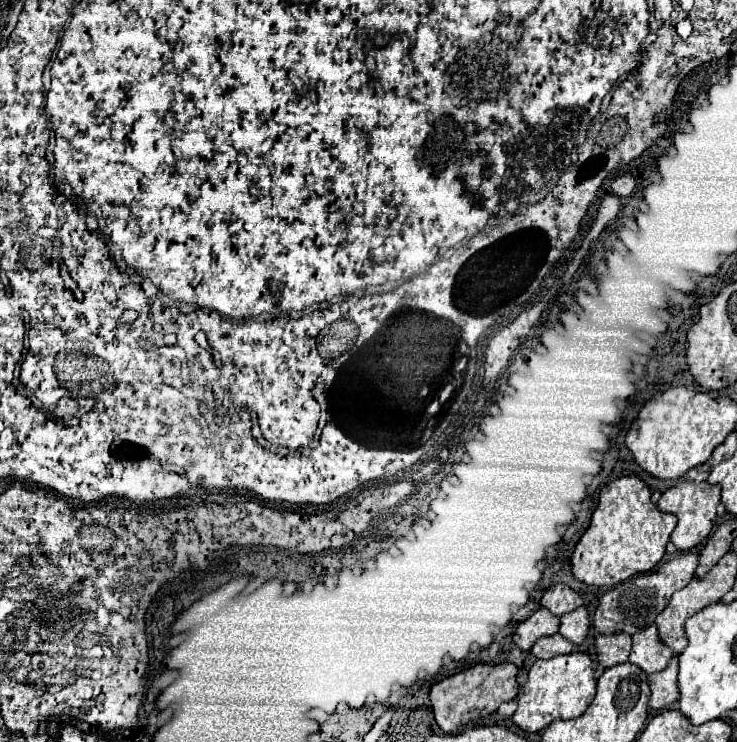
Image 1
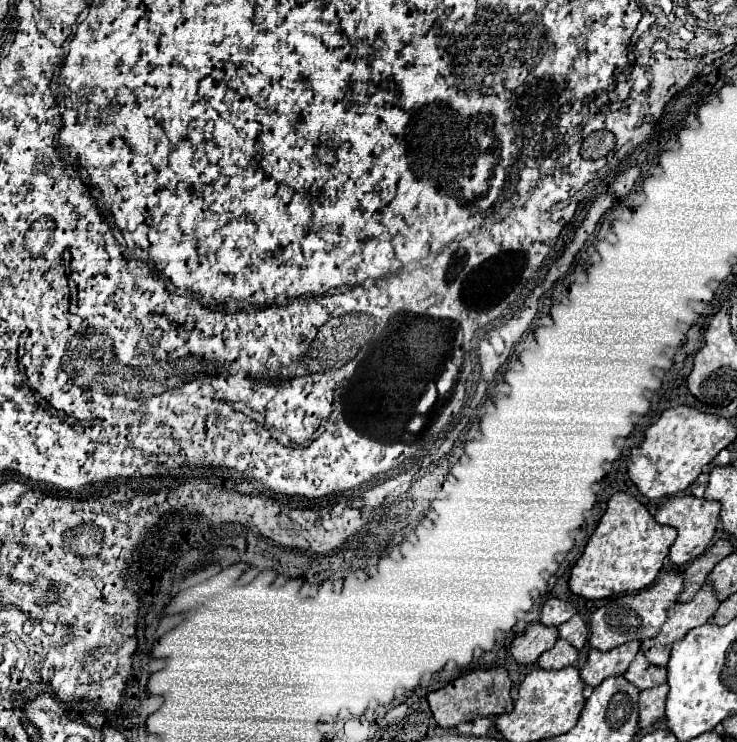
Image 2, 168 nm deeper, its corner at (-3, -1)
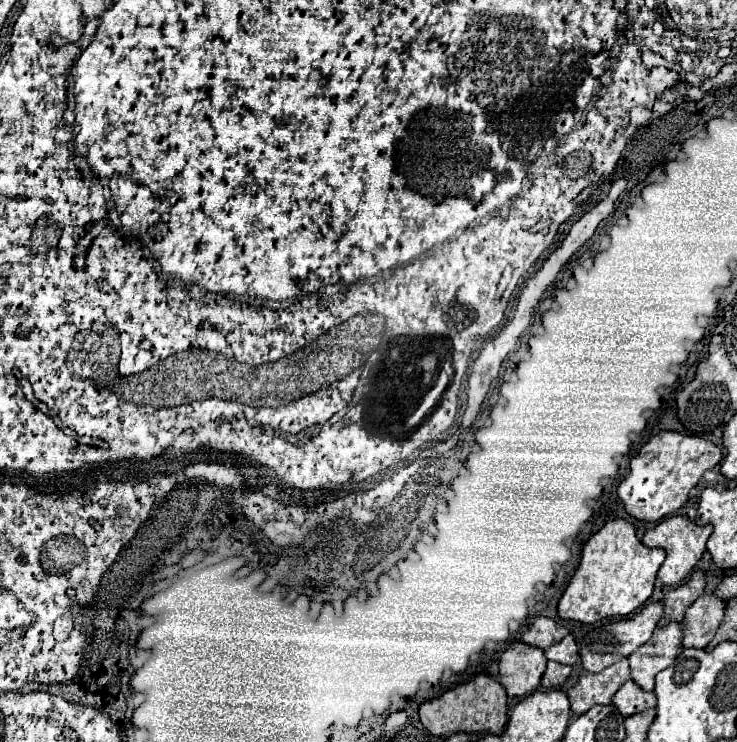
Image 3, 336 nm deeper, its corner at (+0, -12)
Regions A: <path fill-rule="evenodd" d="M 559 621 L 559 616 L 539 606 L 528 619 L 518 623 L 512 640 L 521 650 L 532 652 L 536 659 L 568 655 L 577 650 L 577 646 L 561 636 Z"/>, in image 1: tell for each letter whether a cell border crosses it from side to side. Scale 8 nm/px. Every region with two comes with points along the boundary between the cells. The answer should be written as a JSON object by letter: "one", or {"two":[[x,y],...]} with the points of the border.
{"A":{"two":[[558,633],[542,635],[528,650]]}}

